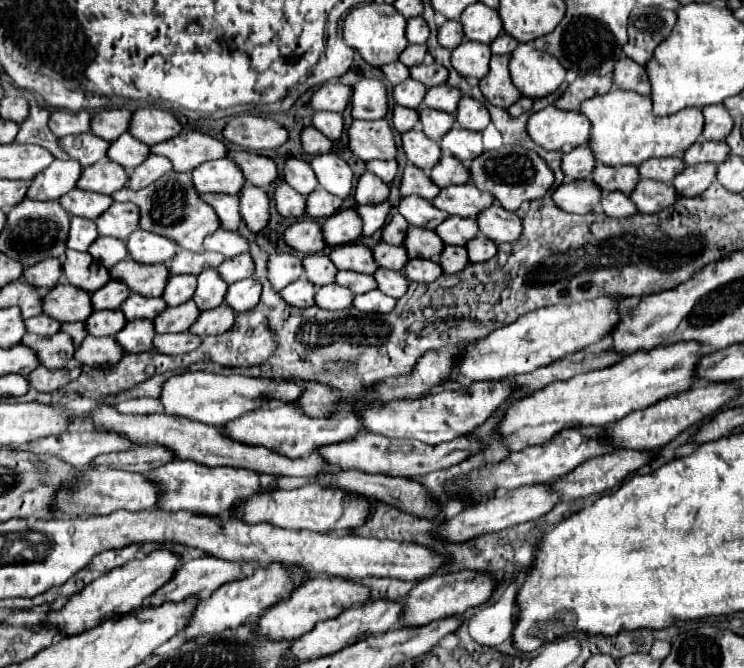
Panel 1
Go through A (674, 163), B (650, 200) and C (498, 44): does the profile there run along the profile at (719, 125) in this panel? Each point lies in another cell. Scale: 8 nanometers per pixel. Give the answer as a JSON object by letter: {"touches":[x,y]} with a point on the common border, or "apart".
{"A":"apart","B":"apart","C":"apart"}

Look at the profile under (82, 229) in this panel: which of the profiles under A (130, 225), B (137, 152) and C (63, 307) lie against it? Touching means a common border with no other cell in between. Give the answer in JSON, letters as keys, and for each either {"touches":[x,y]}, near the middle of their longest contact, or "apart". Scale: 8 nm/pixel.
{"A":{"touches":[96,227]},"B":"apart","C":"apart"}

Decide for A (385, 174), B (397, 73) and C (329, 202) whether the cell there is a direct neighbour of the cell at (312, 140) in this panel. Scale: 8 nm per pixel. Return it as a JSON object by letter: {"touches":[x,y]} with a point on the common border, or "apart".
{"A":"apart","B":"apart","C":"apart"}

